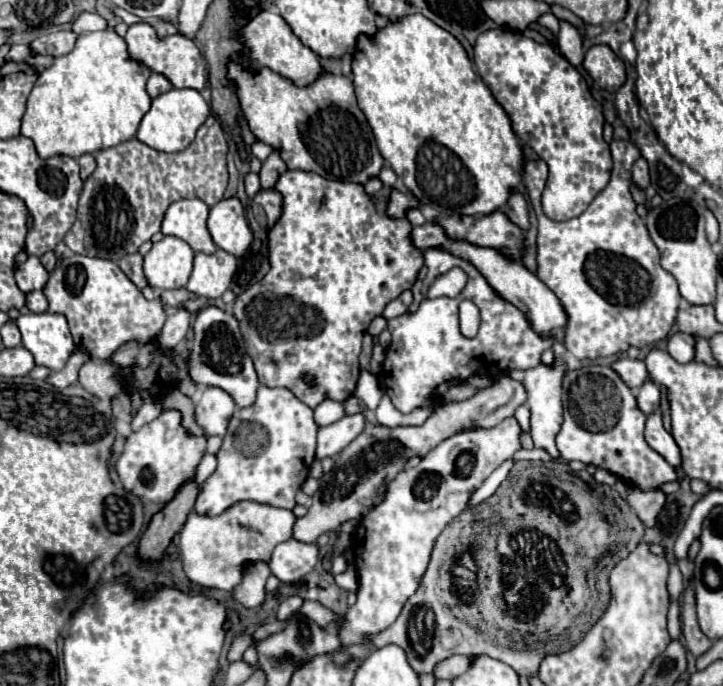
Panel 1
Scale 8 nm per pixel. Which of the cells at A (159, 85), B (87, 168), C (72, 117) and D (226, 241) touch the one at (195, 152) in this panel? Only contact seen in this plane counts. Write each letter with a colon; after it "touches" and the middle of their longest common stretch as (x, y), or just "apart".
A: apart
B: touches (94, 167)
C: touches (115, 144)
D: touches (217, 202)

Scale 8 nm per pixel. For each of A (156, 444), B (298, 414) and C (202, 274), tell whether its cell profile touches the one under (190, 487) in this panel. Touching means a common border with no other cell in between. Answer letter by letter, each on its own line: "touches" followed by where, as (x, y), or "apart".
A: touches (178, 490)
B: touches (196, 498)
C: apart

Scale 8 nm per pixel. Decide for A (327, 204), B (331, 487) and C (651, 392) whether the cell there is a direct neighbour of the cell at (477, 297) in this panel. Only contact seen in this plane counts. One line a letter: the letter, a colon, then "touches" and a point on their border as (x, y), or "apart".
A: touches (423, 260)
B: touches (501, 373)
C: apart

